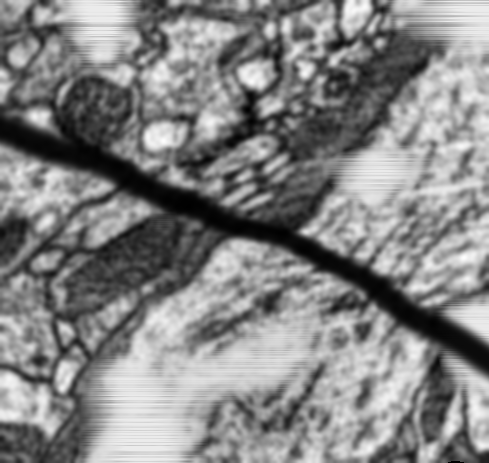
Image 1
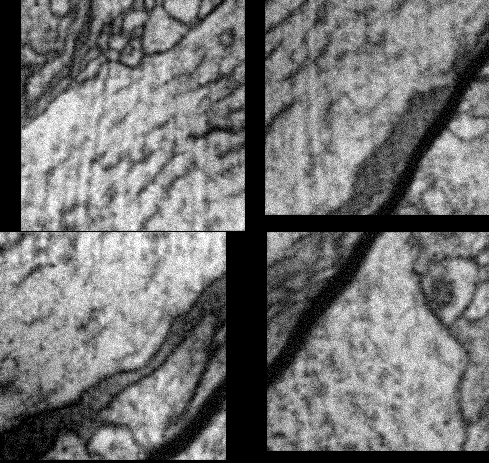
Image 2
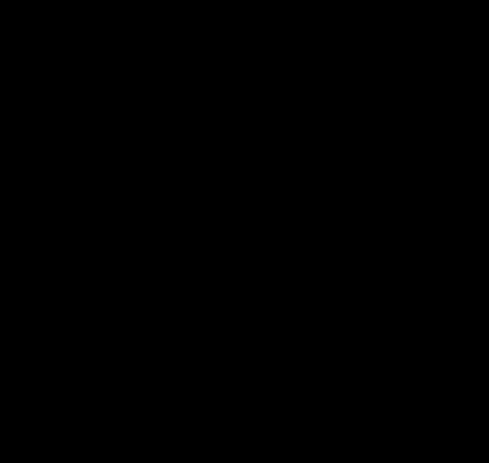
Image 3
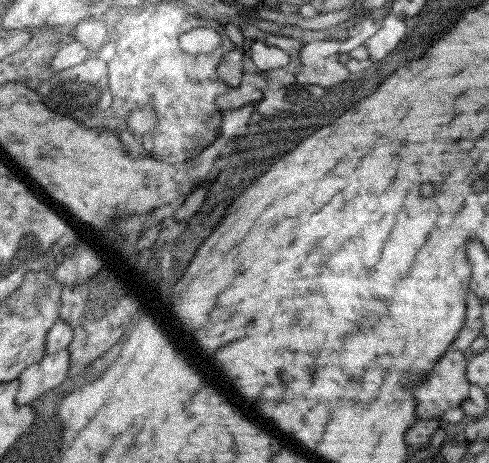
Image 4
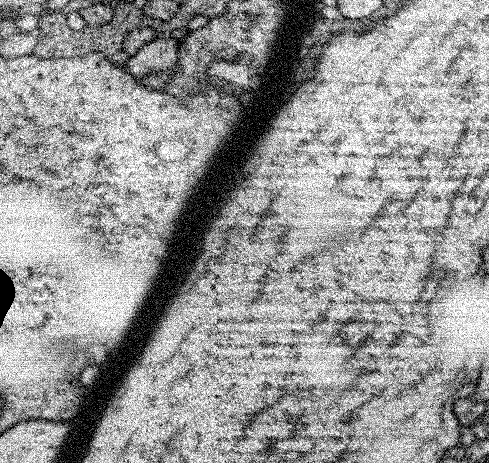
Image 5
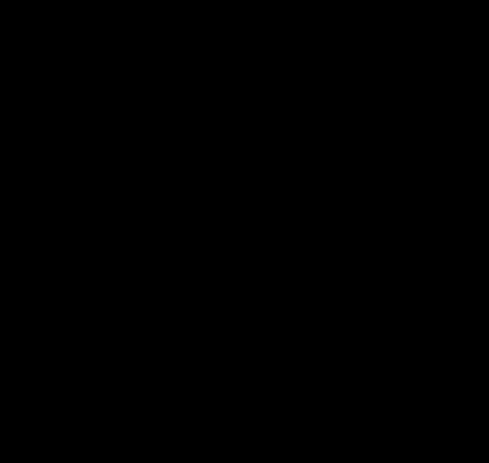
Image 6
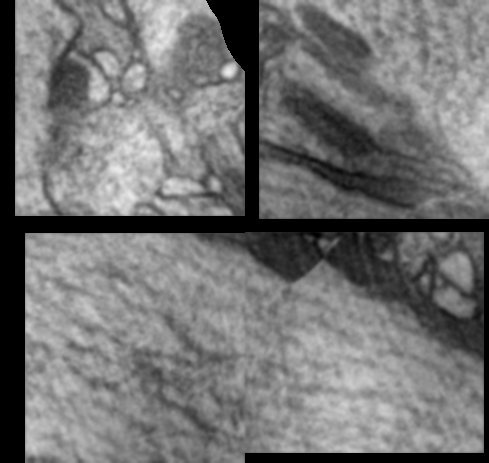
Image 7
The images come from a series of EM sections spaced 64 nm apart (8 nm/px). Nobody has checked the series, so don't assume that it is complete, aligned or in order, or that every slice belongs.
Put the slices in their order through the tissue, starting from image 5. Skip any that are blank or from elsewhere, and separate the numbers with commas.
5, 2, 7, 4, 1

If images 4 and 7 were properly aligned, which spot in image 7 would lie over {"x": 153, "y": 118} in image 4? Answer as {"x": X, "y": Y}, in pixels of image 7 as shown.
{"x": 74, "y": 165}

